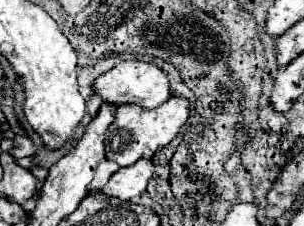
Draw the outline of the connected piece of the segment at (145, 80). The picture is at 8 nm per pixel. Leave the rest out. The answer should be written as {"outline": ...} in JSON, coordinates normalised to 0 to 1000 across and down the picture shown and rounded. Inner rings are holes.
{"outline":[[[408,270],[408,279],[388,279],[375,305],[349,314],[322,350],[309,350],[303,394],[309,394],[316,420],[336,429],[342,456],[362,456],[362,465],[441,456],[441,465],[461,465],[467,482],[513,482],[539,447],[553,447],[566,429],[559,376],[553,376],[553,341],[539,332],[539,314],[520,305],[513,288],[474,279],[474,270]]]}

